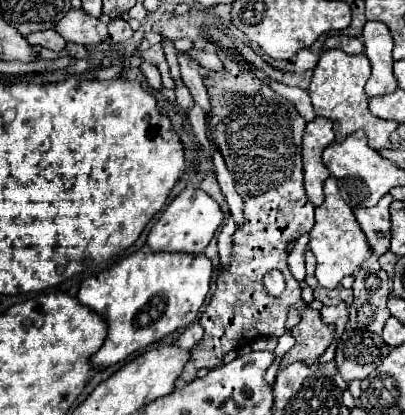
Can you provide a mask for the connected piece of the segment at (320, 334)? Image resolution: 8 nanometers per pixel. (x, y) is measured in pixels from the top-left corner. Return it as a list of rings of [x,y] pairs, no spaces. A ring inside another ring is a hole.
[[[203,26],[203,30],[209,36],[209,40],[215,44],[217,56],[223,62],[223,72],[211,72],[203,80],[205,88],[207,88],[207,94],[209,94],[209,100],[211,100],[211,110],[209,110],[209,116],[207,116],[207,126],[211,130],[209,140],[217,146],[217,150],[221,152],[229,172],[233,174],[235,188],[237,188],[239,196],[245,200],[245,220],[247,222],[233,236],[233,240],[235,240],[233,262],[229,264],[229,268],[223,268],[219,272],[215,294],[211,296],[211,302],[205,306],[205,312],[201,314],[201,320],[199,320],[201,326],[205,328],[205,336],[191,350],[191,360],[189,360],[189,364],[185,364],[185,370],[183,370],[183,374],[177,382],[179,386],[181,386],[181,382],[189,384],[195,378],[199,368],[207,368],[207,370],[217,368],[217,364],[221,364],[221,358],[229,350],[241,350],[259,336],[283,334],[287,312],[293,306],[301,312],[301,322],[297,326],[293,326],[293,336],[295,336],[297,342],[287,352],[287,356],[283,356],[281,368],[289,366],[295,360],[313,364],[313,362],[319,360],[319,356],[333,342],[333,328],[329,328],[321,322],[319,310],[313,310],[307,304],[303,304],[301,286],[291,276],[291,272],[287,268],[287,256],[289,256],[287,246],[289,246],[289,242],[297,240],[305,232],[311,232],[311,228],[313,228],[313,210],[315,210],[315,206],[309,202],[309,198],[305,194],[303,162],[301,162],[301,142],[303,142],[303,132],[305,132],[307,122],[299,116],[295,104],[291,104],[289,100],[279,96],[269,86],[269,82],[265,82],[263,78],[257,76],[257,68],[251,62],[247,62],[241,54],[237,54],[233,42],[219,28]],[[271,270],[279,270],[285,278],[285,284],[287,284],[285,290],[279,296],[271,296],[263,286],[263,276]]]

